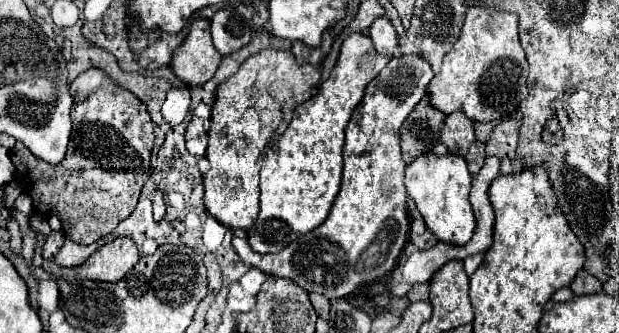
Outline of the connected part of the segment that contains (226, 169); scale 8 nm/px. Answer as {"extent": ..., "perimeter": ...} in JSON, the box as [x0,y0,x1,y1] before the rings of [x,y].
{"extent":[203,49,321,229],"perimeter":[[[267,49],[245,59],[235,75],[225,79],[211,111],[209,145],[205,157],[211,169],[203,175],[205,209],[229,229],[249,229],[259,213],[261,153],[273,139],[287,111],[307,101],[317,89],[321,73],[315,65],[299,65],[291,51]]]}

